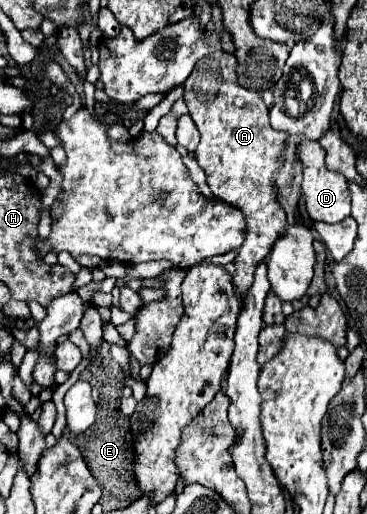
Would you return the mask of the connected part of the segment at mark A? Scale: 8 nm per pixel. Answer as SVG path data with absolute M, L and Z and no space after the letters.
M227 51L205 55L199 63L195 63L193 75L187 83L183 83L183 99L187 103L189 117L201 133L195 159L207 175L207 185L211 187L213 197L239 209L245 217L245 241L237 249L237 257L233 261L233 287L239 297L245 297L253 283L257 265L265 261L273 243L287 231L285 211L279 209L277 191L273 189L279 155L287 135L269 125L269 111L261 95L237 85L235 67L237 59Z

